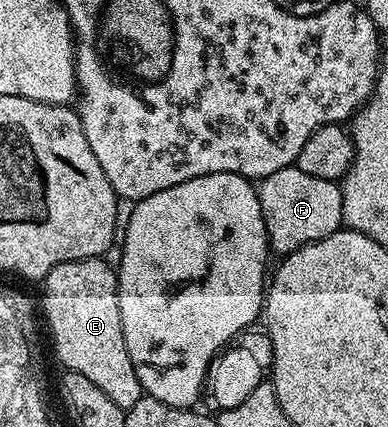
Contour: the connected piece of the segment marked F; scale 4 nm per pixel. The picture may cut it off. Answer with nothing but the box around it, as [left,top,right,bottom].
[257,165,343,255]

